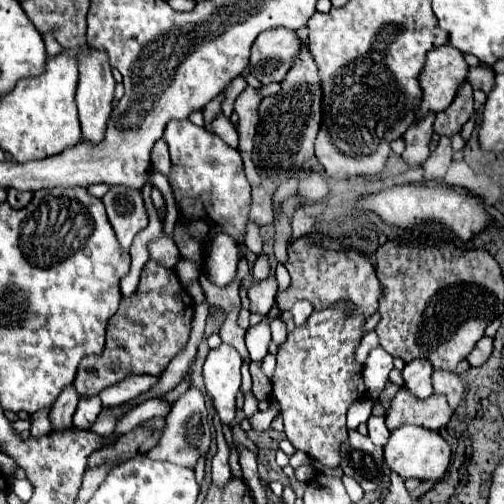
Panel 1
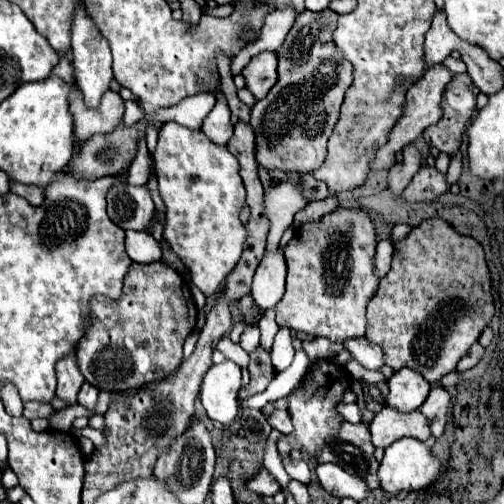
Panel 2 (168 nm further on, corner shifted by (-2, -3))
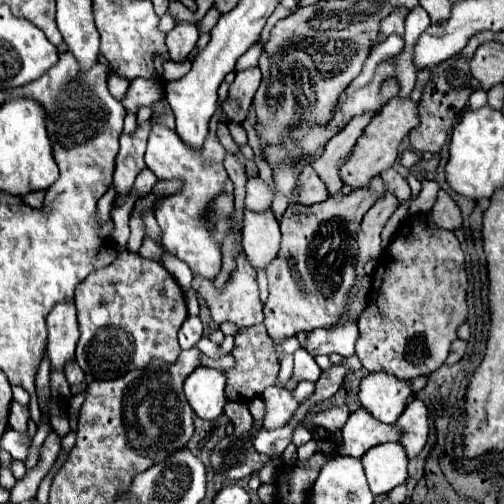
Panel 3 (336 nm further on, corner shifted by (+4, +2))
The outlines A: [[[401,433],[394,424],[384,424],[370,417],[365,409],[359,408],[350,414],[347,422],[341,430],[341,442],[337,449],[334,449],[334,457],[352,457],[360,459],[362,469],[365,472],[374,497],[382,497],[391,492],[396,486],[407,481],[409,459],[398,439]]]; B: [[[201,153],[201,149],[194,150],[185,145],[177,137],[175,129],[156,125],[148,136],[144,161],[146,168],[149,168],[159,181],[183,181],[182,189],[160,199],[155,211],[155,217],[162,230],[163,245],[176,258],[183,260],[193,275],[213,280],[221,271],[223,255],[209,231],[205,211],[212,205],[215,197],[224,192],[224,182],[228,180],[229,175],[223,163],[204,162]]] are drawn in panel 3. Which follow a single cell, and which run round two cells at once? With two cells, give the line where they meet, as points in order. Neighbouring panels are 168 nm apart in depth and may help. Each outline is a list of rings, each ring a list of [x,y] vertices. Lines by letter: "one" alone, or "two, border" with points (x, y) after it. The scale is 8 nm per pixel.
A: two, border (397, 441), (385, 441), (370, 447), (359, 458)
B: one

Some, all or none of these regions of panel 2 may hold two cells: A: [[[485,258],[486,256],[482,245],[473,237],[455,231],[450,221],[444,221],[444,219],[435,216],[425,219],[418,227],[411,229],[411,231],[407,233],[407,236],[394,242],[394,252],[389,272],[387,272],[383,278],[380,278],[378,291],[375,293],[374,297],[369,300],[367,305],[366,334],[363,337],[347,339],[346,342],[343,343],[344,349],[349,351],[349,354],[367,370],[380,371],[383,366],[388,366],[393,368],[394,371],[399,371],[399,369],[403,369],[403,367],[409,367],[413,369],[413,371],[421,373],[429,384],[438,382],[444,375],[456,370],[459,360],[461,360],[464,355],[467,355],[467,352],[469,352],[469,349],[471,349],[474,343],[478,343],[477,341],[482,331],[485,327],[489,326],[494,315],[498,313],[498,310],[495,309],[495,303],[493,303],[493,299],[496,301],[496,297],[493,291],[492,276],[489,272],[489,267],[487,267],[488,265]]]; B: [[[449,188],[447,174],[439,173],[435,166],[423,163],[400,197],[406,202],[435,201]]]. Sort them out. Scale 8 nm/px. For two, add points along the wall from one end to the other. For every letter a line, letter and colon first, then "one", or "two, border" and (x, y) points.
A: two, border (363, 336), (374, 342), (383, 351), (383, 362), (385, 365)
B: one

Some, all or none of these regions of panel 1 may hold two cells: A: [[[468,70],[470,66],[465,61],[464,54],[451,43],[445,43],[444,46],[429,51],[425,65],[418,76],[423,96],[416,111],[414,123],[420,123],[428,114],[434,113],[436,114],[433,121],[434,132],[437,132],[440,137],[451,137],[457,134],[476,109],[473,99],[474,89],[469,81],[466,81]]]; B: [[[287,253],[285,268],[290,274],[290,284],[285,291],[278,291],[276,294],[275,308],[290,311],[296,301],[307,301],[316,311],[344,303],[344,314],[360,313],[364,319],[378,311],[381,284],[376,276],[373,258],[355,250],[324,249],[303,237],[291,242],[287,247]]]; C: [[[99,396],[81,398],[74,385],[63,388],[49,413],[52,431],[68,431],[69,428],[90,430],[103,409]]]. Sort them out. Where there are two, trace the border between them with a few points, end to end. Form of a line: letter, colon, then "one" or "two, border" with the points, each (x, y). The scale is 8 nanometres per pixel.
A: two, border (466, 81), (463, 81), (456, 88), (453, 99), (448, 106), (436, 115)
B: one
C: two, border (80, 397), (72, 414), (74, 426)

